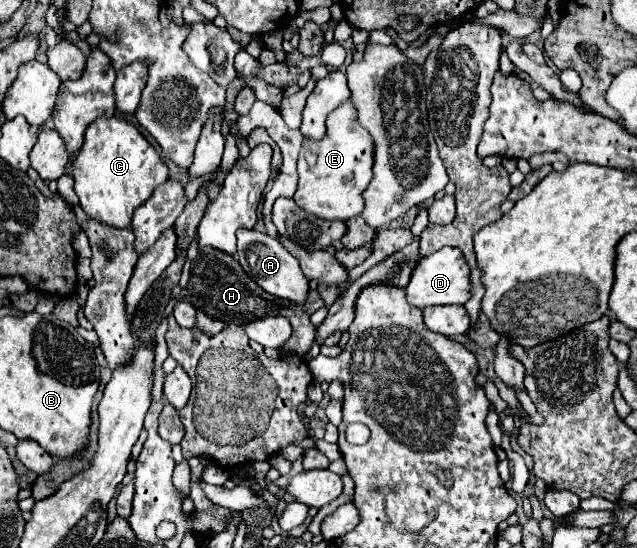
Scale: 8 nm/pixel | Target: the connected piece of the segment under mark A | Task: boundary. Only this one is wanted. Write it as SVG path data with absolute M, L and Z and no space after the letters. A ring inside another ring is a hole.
M239 228L237 230L237 260L243 266L243 270L269 294L277 298L291 300L295 304L303 304L307 290L309 290L309 280L299 268L299 260L283 248L283 244L275 238L271 238L265 232L259 232L255 228Z

